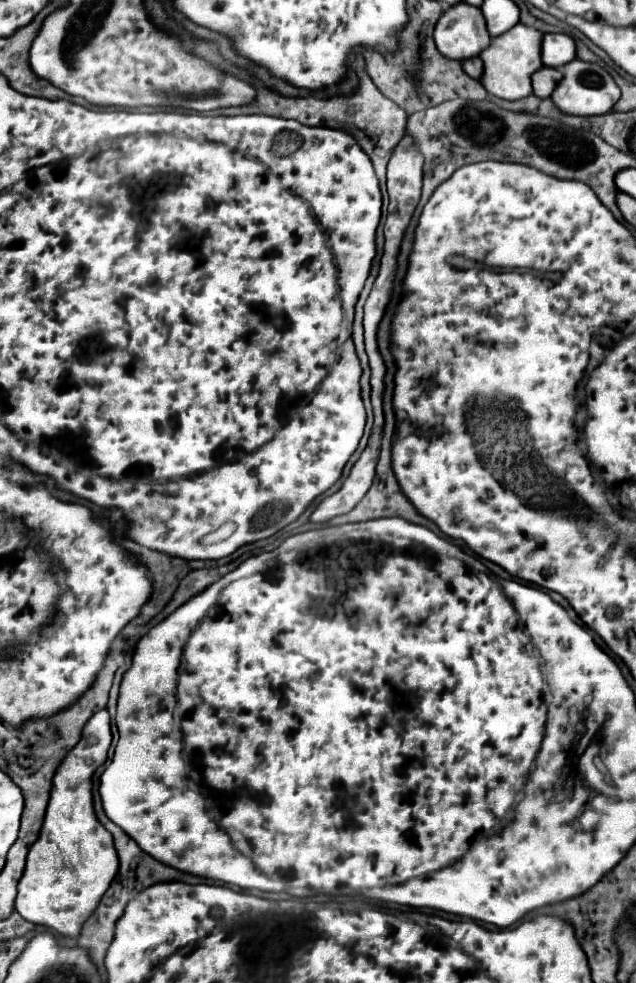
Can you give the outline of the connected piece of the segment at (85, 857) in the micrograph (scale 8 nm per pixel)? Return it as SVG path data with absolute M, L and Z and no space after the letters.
M104 708L86 722L82 740L56 770L40 836L28 852L26 868L18 882L16 912L24 920L46 926L62 938L76 938L80 934L82 924L94 912L118 872L114 840L94 816L92 806L92 776L106 762L110 740L110 718Z

